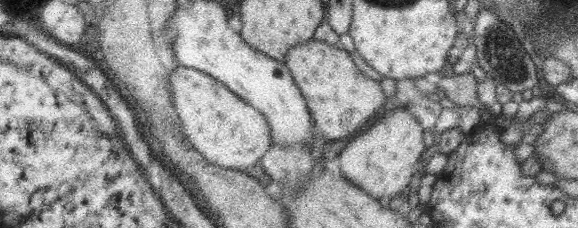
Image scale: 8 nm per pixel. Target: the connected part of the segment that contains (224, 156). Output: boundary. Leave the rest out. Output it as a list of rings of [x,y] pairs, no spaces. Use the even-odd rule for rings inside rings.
[[[178,66],[168,80],[168,89],[186,141],[211,164],[246,172],[272,145],[266,117],[213,77],[196,69]]]

